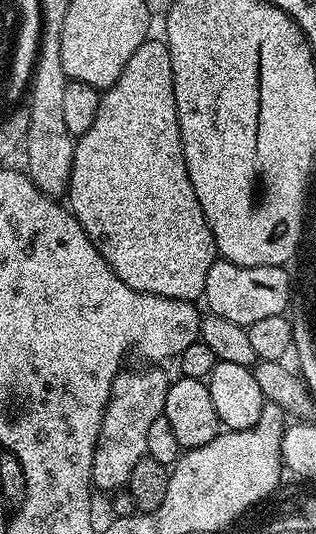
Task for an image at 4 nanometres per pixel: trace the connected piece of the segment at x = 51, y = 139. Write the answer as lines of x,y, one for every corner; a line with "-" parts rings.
42,20
40,41
36,63
32,69
28,86
30,104
30,128
25,138
25,148
32,164
32,174
36,178
36,187
43,194
61,197
67,191
69,173
72,171
74,136
66,126
63,117
63,94
66,92
70,79
65,75
61,56
62,26
48,26
48,20

